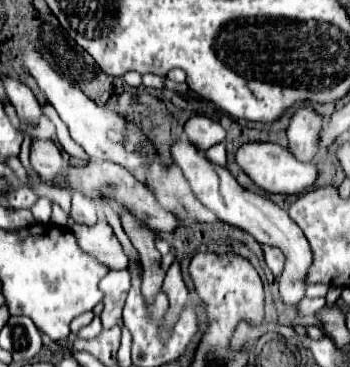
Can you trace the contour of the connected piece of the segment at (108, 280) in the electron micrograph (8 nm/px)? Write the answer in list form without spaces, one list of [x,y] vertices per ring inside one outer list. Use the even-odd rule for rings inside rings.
[[[126,270],[120,272],[108,272],[100,280],[100,290],[104,292],[104,310],[100,314],[102,326],[112,328],[118,326],[118,320],[122,318],[124,298],[130,288],[130,274]]]

